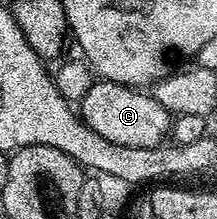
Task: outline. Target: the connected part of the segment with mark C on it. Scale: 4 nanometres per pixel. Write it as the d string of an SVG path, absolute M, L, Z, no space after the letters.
M99 79L91 84L88 94L84 94L80 102L80 115L91 130L100 134L100 138L108 138L108 142L116 142L116 146L156 148L172 132L172 113L160 106L149 91L111 80Z

